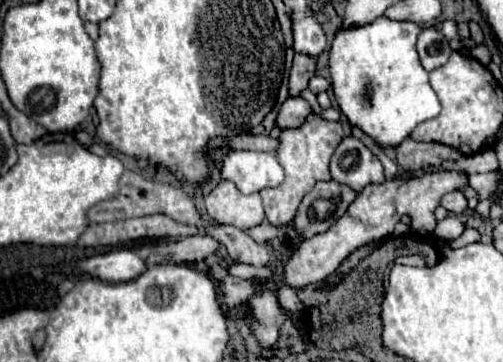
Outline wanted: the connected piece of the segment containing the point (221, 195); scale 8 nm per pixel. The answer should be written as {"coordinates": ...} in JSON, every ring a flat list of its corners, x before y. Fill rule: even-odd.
{"coordinates":[[221,181,207,197,205,207,217,225,251,229,265,219,259,193,243,195,231,181]]}

